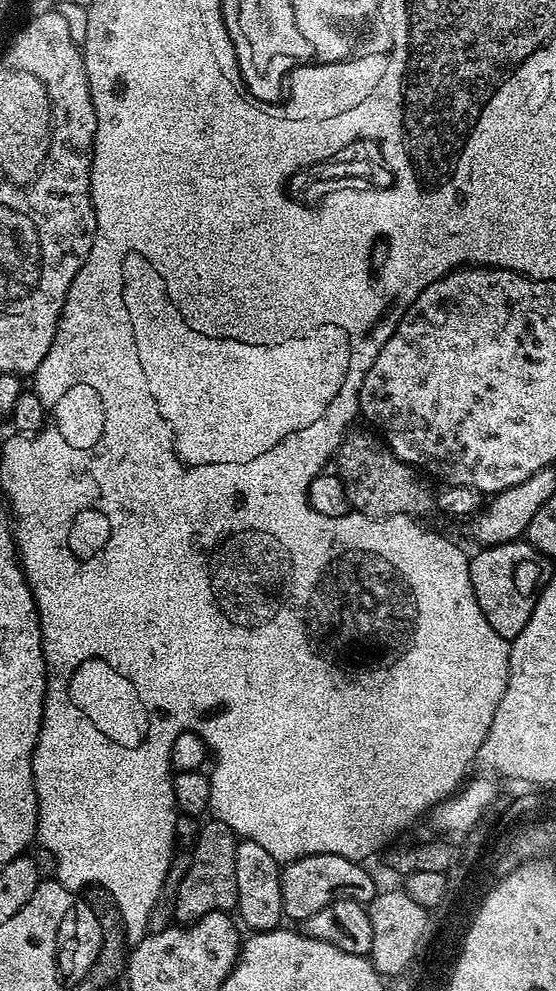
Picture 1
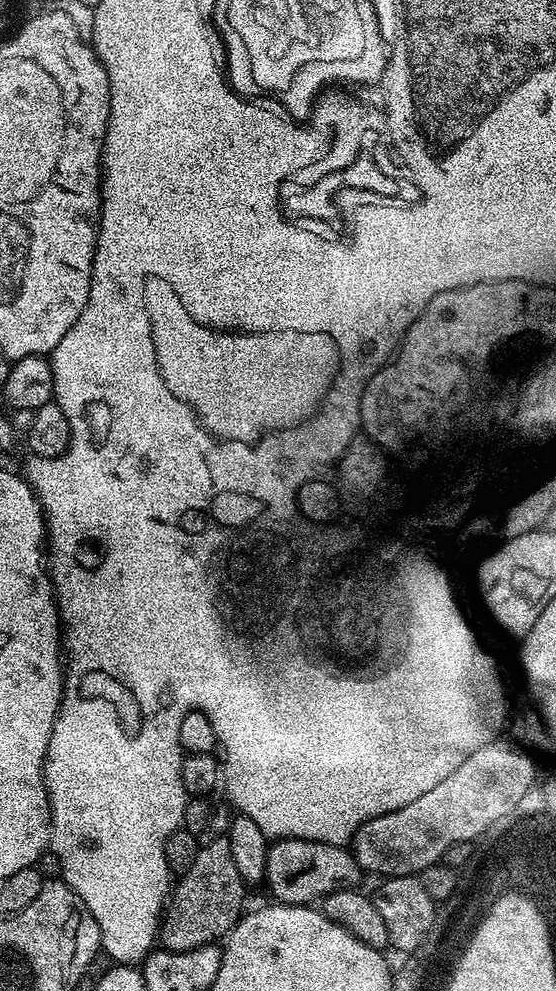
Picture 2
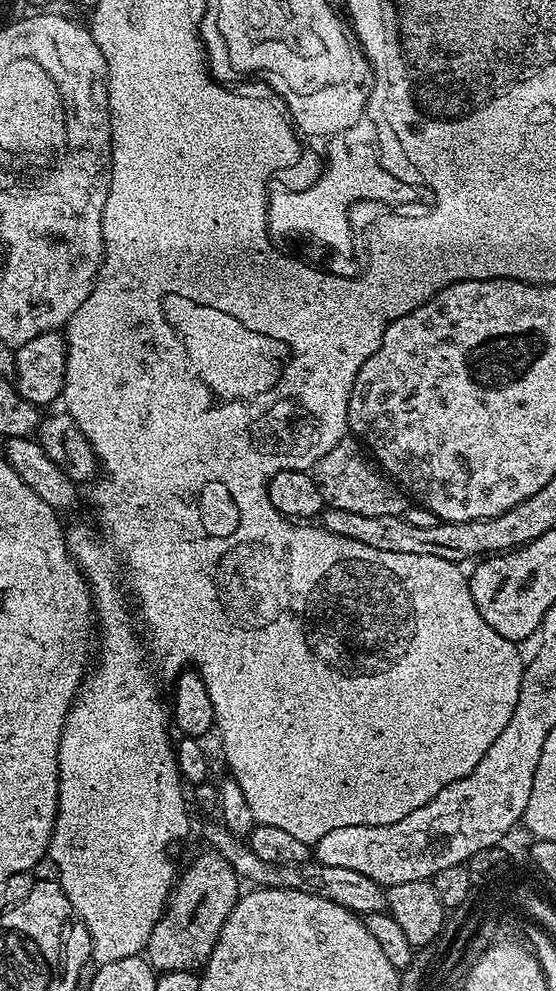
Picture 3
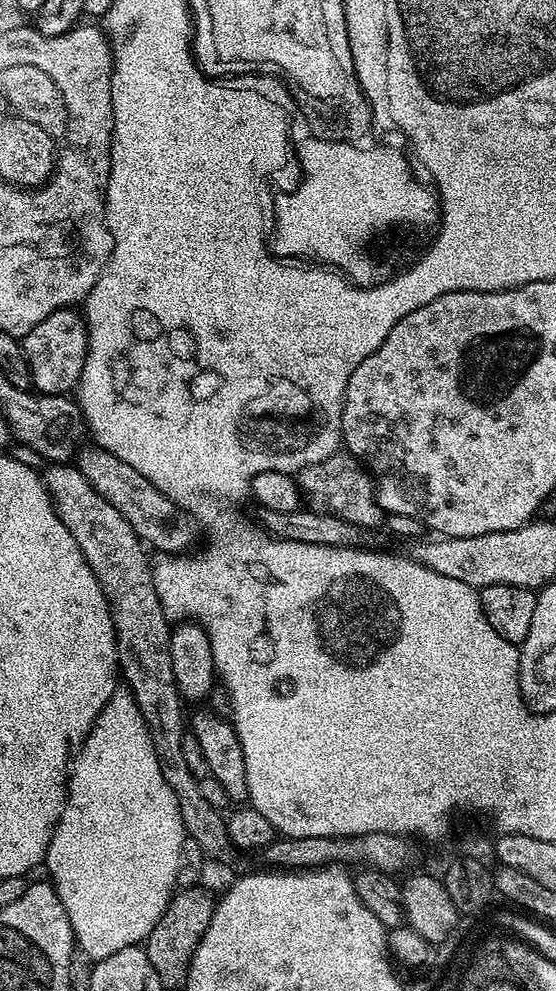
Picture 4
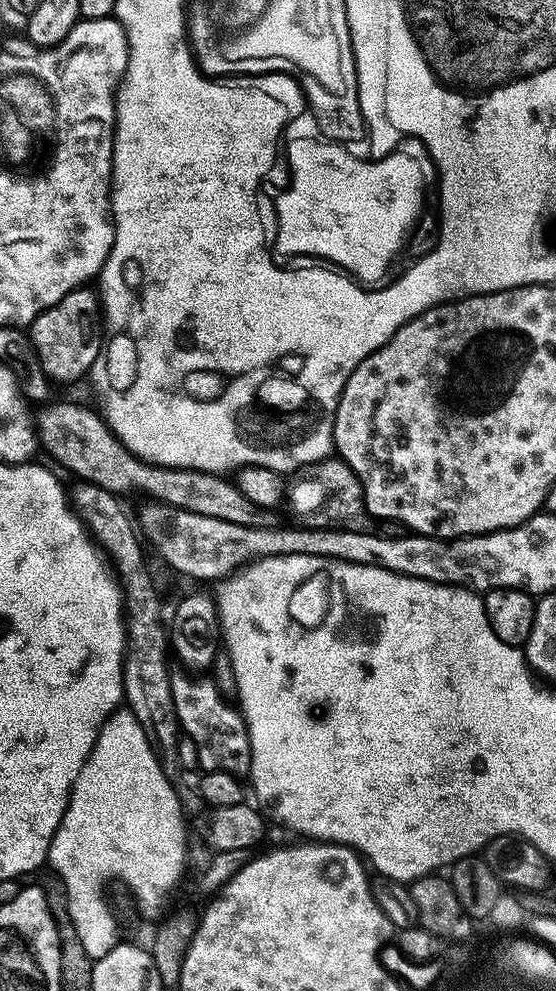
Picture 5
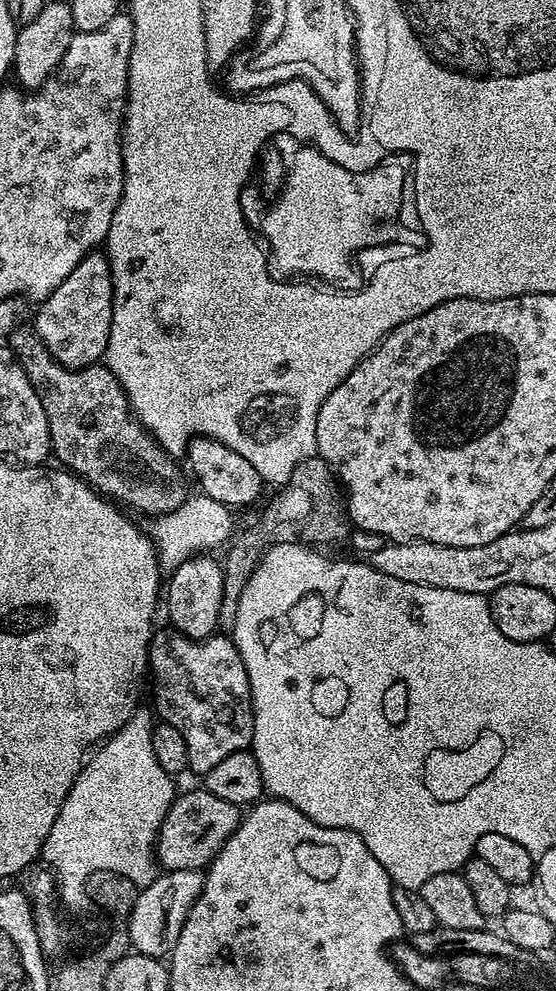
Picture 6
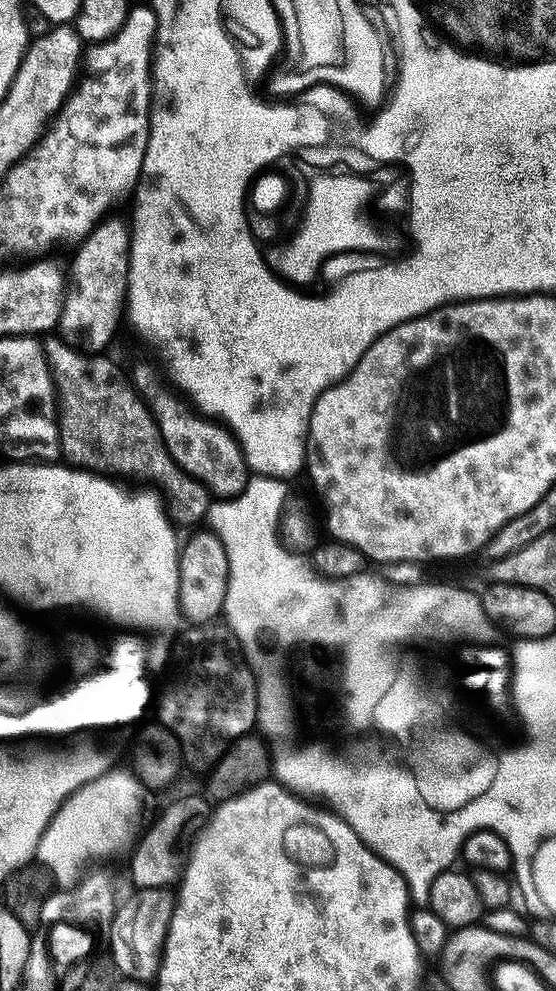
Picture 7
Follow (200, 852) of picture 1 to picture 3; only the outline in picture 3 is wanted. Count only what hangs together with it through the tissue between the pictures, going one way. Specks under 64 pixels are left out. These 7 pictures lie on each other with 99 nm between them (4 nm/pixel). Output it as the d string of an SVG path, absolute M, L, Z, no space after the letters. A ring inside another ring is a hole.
M204 850L201 856L194 857L192 865L184 873L181 871L173 883L166 907L146 945L144 952L153 971L190 972L203 967L241 895L242 881L222 854Z

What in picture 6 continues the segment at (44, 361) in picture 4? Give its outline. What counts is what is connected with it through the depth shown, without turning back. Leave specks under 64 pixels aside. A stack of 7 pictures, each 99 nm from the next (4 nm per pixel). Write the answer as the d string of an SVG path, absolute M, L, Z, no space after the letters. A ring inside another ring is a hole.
M97 250L89 252L66 282L58 286L45 300L39 301L34 327L38 338L46 342L46 350L67 368L88 368L103 357L110 338L112 321L112 271L107 255Z

